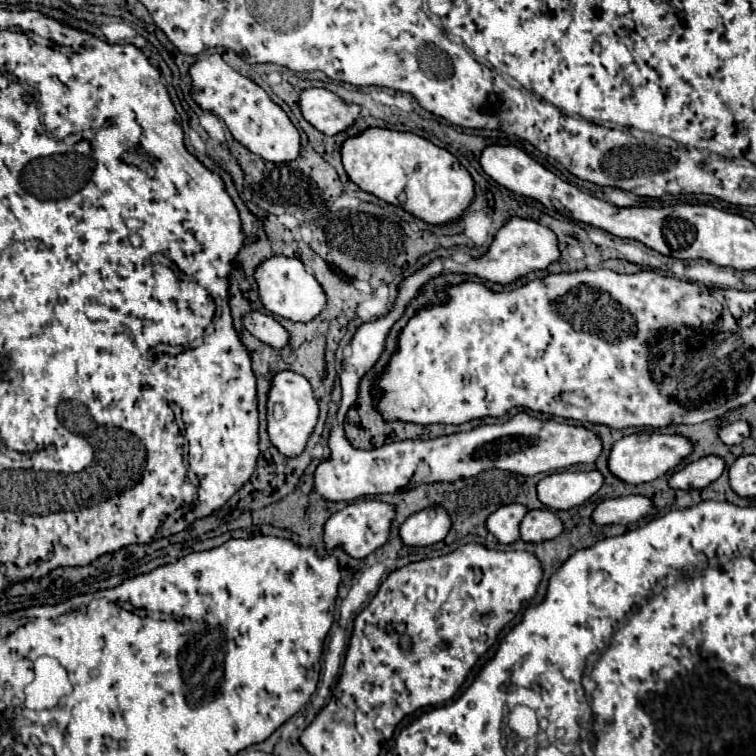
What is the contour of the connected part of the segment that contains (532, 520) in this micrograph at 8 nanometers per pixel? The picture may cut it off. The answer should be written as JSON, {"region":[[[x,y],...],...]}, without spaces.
{"region":[[[549,509],[529,511],[519,527],[521,539],[525,543],[541,543],[547,539],[555,539],[563,531],[563,523]]]}

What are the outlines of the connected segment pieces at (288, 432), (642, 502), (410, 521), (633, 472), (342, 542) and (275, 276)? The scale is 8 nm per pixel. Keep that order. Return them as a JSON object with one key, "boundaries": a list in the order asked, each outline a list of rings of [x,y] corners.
{"boundaries":[[[[279,371],[271,379],[271,387],[267,393],[267,433],[271,443],[287,457],[295,457],[303,451],[315,423],[317,423],[319,407],[313,397],[309,381],[295,371]]],[[[627,495],[627,497],[617,497],[617,499],[605,499],[601,501],[591,519],[597,525],[609,525],[609,523],[633,523],[639,521],[641,517],[649,515],[653,509],[651,501],[643,495]]],[[[431,507],[407,517],[399,529],[399,537],[409,547],[427,547],[443,541],[449,529],[449,515],[441,507]]],[[[641,431],[615,441],[611,447],[607,465],[609,465],[609,471],[625,483],[647,483],[665,475],[689,453],[691,453],[691,443],[681,435],[661,435],[661,433]]],[[[361,499],[361,501],[349,503],[345,509],[331,515],[329,521],[325,523],[325,529],[323,529],[325,547],[327,549],[339,547],[339,549],[347,551],[347,555],[363,559],[363,557],[367,557],[369,553],[373,553],[375,549],[379,549],[387,541],[393,517],[395,517],[395,507],[387,505],[383,501]]],[[[273,255],[265,261],[261,261],[261,265],[257,265],[253,275],[255,275],[257,287],[259,287],[259,299],[261,299],[263,307],[283,319],[309,321],[315,315],[319,315],[319,311],[323,309],[323,305],[327,301],[321,285],[305,269],[305,265],[299,259],[291,259],[285,255]]]]}

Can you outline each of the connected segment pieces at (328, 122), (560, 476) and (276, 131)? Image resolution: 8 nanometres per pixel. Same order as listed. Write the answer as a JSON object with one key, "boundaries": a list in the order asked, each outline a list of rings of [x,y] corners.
{"boundaries":[[[[305,89],[299,95],[299,109],[315,129],[325,135],[345,131],[359,115],[359,105],[345,103],[341,97],[327,89]]],[[[559,471],[537,483],[537,495],[545,507],[565,511],[587,501],[601,485],[603,475],[599,471]]],[[[219,53],[207,55],[199,61],[195,61],[189,67],[189,77],[191,77],[191,97],[193,101],[205,109],[215,113],[219,119],[223,119],[223,123],[227,125],[227,129],[231,131],[231,135],[245,145],[251,153],[261,155],[267,161],[273,163],[283,163],[283,161],[291,161],[299,155],[299,133],[293,127],[293,123],[289,121],[287,113],[275,105],[267,93],[257,87],[251,79],[243,77],[241,73],[237,73],[235,69],[231,69]]]]}

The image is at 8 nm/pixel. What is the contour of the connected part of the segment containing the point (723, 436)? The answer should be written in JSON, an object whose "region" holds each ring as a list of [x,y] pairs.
{"region":[[[735,421],[735,423],[729,423],[727,427],[723,427],[719,431],[719,439],[725,443],[725,445],[737,445],[741,443],[743,439],[749,437],[749,423],[745,421]]]}

